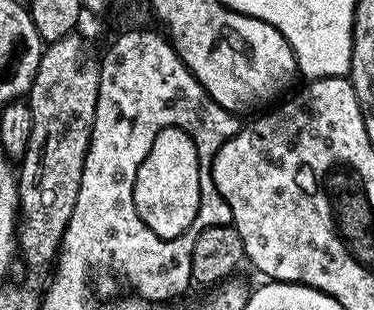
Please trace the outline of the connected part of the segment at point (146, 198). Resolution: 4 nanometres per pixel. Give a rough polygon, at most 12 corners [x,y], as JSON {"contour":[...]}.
{"contour":[[161,129],[136,172],[140,219],[161,239],[198,215],[198,152]]}

